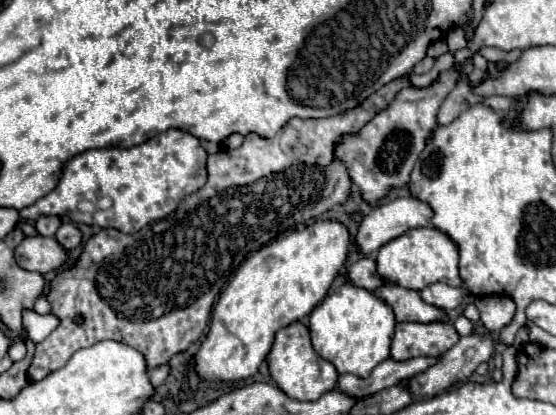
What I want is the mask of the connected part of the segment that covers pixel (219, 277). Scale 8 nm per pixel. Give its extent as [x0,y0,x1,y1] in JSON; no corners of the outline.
[28,75,414,379]

